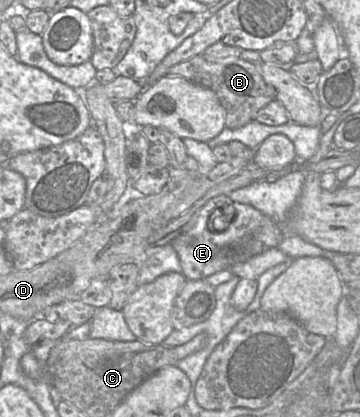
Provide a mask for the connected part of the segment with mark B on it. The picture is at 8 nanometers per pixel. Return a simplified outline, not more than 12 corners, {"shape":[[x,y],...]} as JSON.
{"shape":[[200,54],[167,75],[215,92],[225,127],[240,128],[276,99],[259,64]]}

